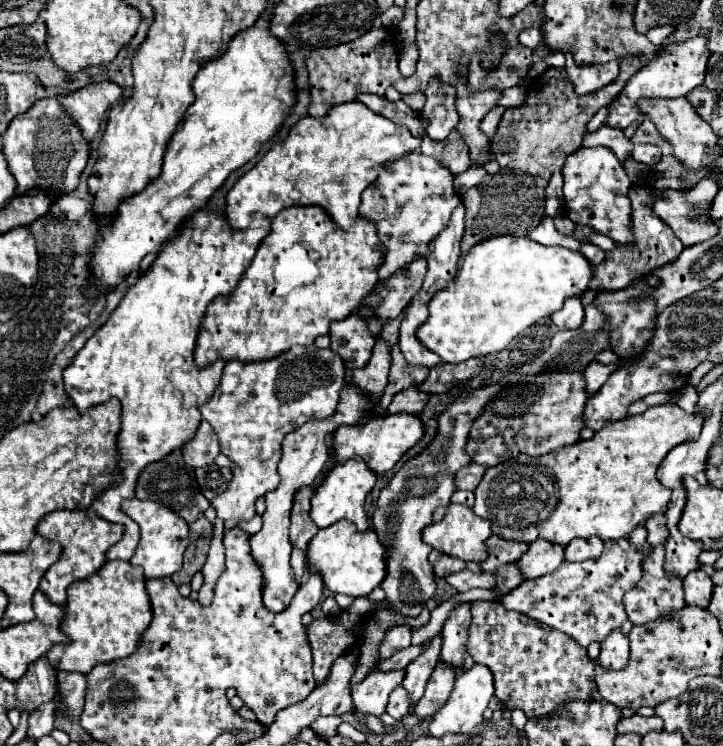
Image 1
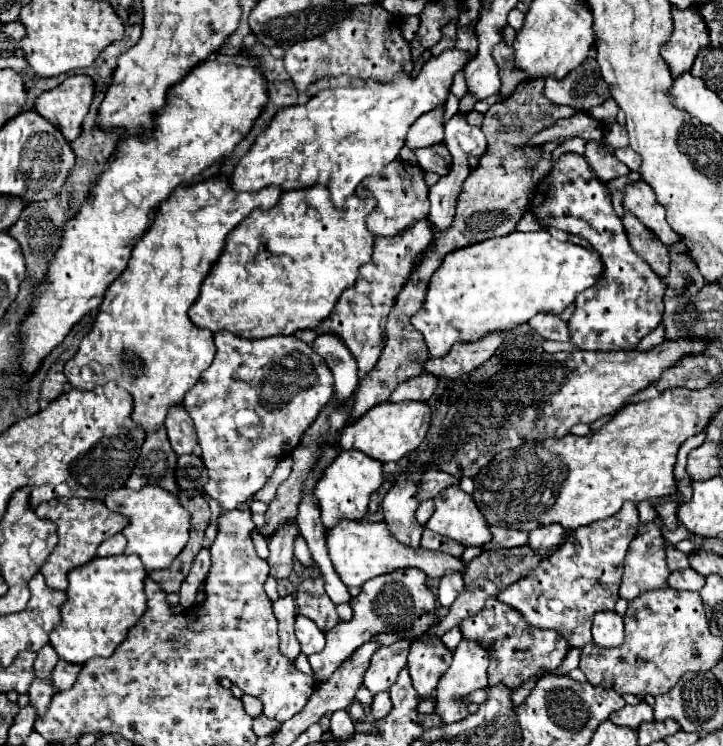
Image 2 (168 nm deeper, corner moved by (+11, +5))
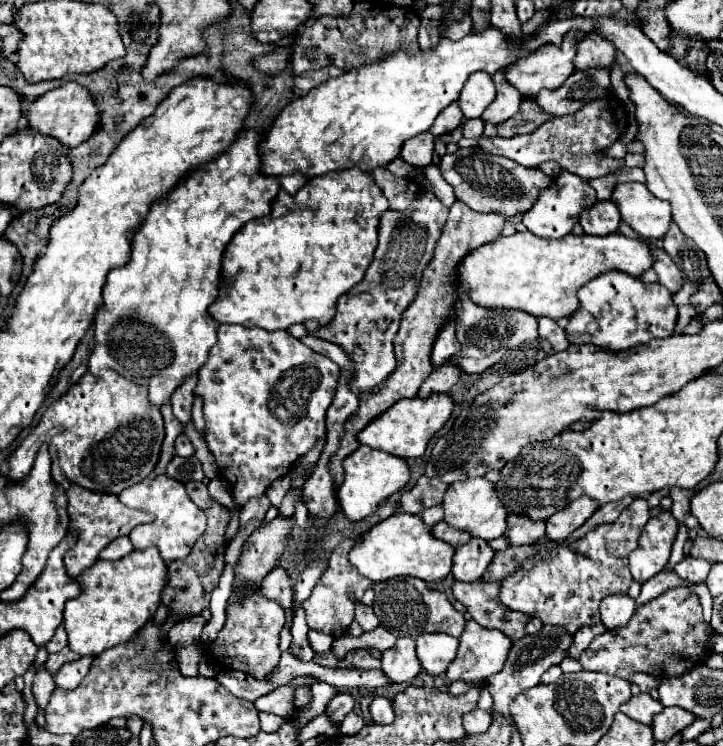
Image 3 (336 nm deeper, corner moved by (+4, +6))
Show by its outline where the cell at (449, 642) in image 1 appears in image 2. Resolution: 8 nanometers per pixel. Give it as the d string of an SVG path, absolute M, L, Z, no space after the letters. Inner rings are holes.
M450 570L442 576L440 588L438 588L438 602L442 606L452 606L452 602L458 598L460 590L464 590L462 582L462 572L460 570Z

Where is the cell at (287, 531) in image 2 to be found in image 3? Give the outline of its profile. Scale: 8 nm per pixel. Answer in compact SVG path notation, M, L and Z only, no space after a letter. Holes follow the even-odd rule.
M275 567L261 583L261 593L269 599L275 599L281 607L291 607L293 599L293 581L283 567Z

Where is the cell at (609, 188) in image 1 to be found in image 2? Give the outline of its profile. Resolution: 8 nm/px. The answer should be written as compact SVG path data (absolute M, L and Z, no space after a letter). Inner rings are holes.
M562 154L548 176L536 186L530 214L542 228L556 228L586 238L602 256L604 278L586 292L576 294L576 310L568 322L570 342L578 350L632 350L650 334L664 314L664 282L628 244L622 220L614 214L606 184L596 182L586 158Z

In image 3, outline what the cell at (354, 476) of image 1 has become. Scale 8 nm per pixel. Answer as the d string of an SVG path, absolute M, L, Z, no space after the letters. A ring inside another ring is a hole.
M359 445L355 453L345 457L343 469L345 469L345 479L337 487L337 503L349 521L361 521L373 515L381 501L397 493L409 481L409 467L405 459L381 453L379 449L367 445Z

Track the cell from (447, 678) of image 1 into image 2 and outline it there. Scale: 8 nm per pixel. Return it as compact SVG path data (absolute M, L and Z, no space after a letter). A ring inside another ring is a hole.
M440 638L416 640L410 644L408 672L420 698L430 698L440 676L452 664L452 652Z

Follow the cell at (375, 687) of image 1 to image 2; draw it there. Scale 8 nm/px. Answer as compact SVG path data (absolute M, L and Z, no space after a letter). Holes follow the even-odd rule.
M398 640L392 646L380 646L372 654L372 664L364 674L364 686L372 692L378 694L382 690L388 690L402 668L406 668L406 656L408 656L408 640Z

